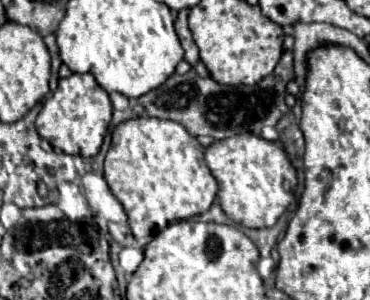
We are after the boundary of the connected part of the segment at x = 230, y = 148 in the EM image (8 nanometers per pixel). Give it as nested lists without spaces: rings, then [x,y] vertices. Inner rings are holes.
[[[254,134],[216,140],[206,148],[206,164],[218,182],[218,202],[228,218],[244,228],[274,226],[294,200],[296,170],[284,148]]]

